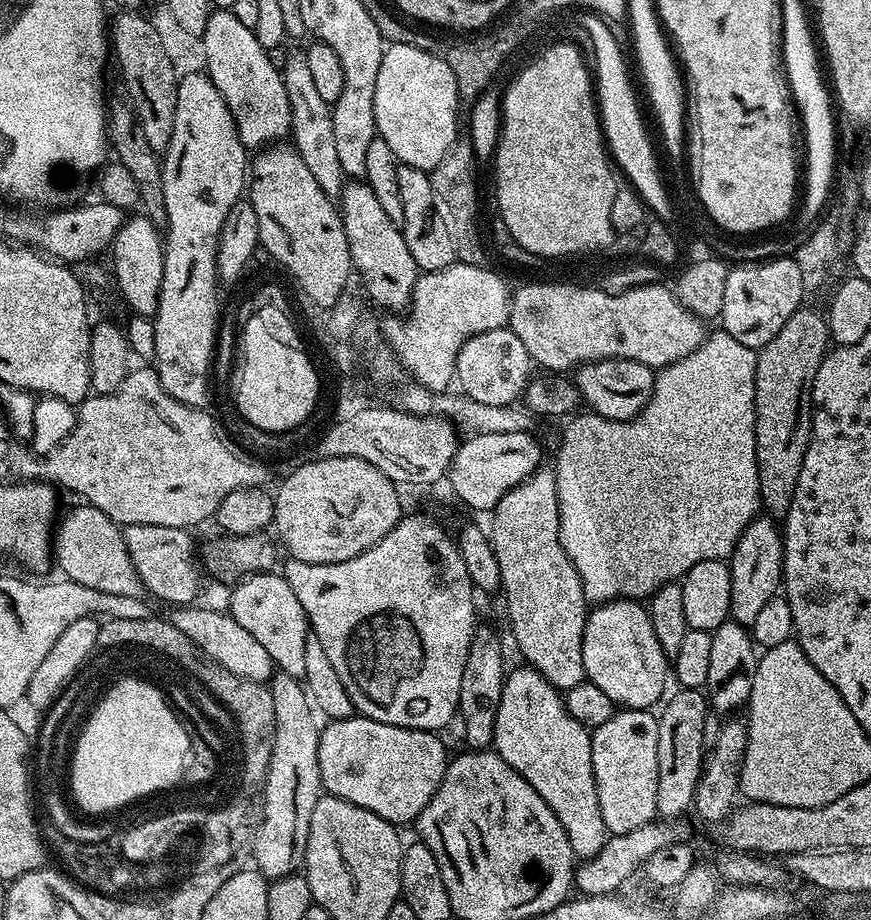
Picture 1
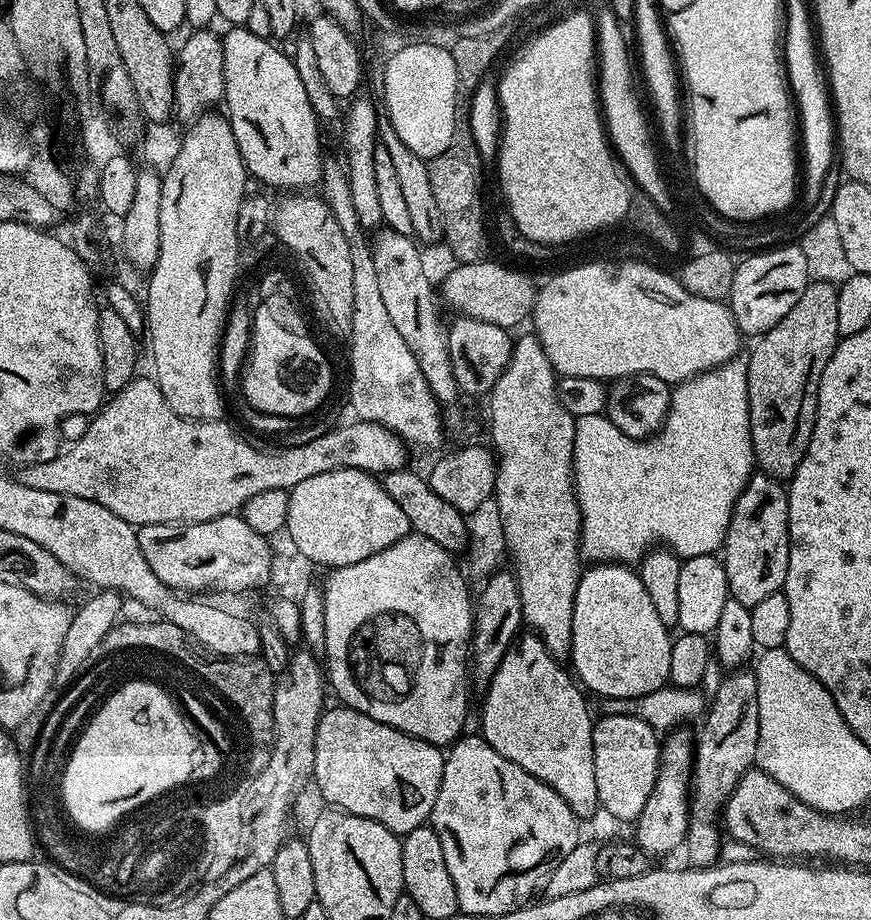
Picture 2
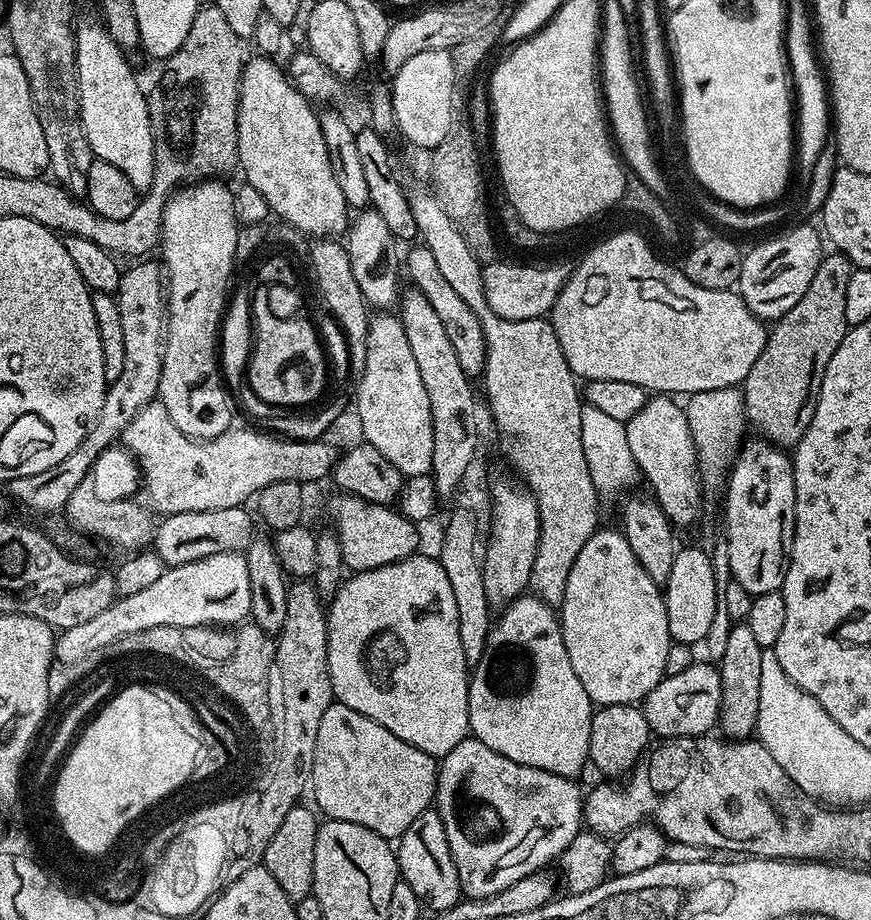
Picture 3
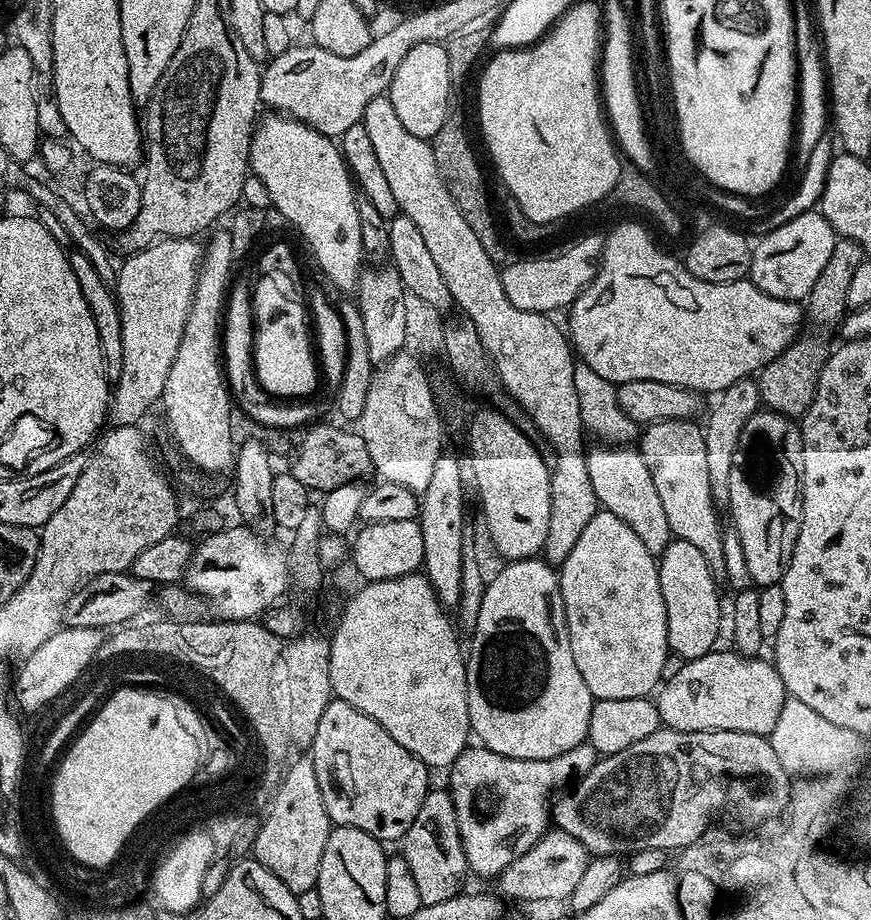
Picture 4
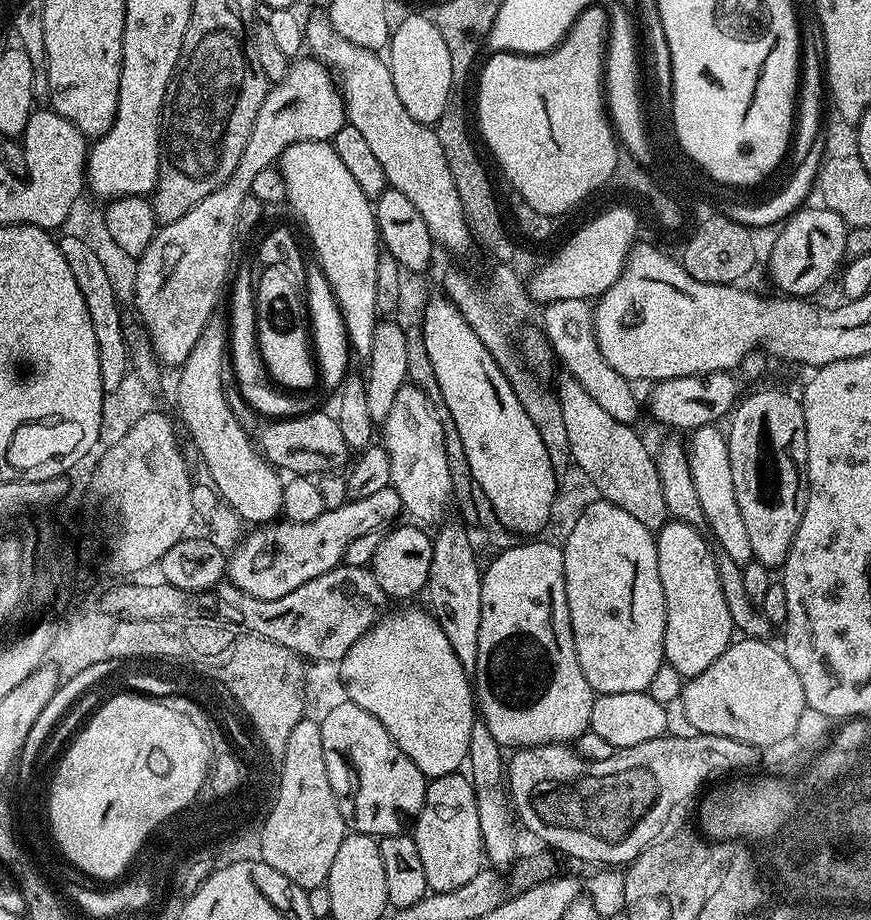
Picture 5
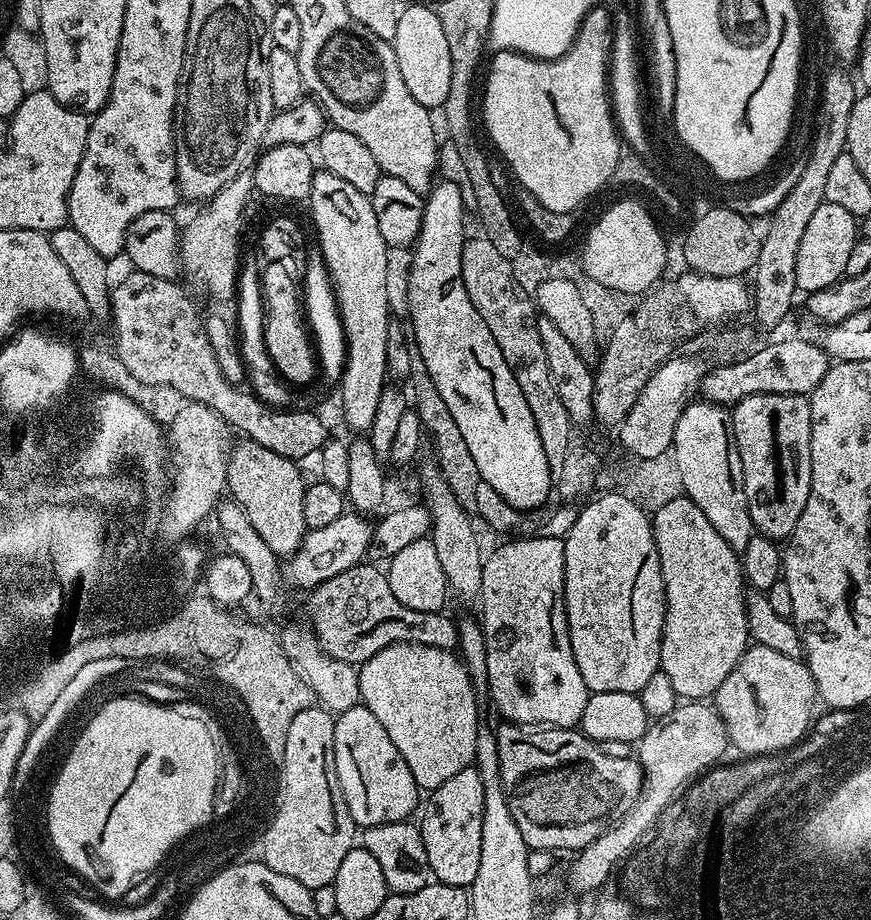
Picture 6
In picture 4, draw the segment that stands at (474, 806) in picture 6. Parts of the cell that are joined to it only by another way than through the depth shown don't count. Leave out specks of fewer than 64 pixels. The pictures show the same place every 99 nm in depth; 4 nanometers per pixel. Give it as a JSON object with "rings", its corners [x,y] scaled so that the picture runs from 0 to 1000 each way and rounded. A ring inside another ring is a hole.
{"rings":[[[497,855],[489,863],[485,880],[480,880],[475,893],[471,893],[471,902],[466,902],[462,914],[462,929],[475,949],[480,973],[485,975],[487,983],[512,980],[512,976],[528,973],[528,960],[532,959],[533,951],[538,951],[540,948],[530,920],[530,907],[526,900],[526,885],[521,878],[519,862],[506,857]]]}

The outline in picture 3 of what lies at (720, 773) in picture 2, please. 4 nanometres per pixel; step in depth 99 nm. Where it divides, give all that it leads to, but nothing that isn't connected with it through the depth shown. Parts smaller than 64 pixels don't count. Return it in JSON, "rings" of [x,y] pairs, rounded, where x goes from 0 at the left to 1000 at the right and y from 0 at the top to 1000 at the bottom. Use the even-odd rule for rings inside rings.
{"rings":[[[856,676],[842,677],[840,684],[837,685],[834,708],[824,721],[828,737],[828,765],[824,791],[835,803],[858,804],[867,797],[868,786],[870,785],[870,750],[875,747],[875,711],[877,708],[879,707],[875,702],[870,702],[870,697],[867,696],[866,688],[861,686],[861,680]]]}

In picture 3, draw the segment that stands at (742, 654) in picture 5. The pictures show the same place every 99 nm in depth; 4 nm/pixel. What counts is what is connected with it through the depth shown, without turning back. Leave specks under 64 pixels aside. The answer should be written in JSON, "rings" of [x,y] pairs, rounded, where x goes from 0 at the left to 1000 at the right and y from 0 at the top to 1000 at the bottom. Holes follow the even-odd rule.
{"rings":[[[797,720],[782,733],[763,735],[736,762],[735,771],[744,792],[759,803],[804,800],[814,797],[825,784],[828,737],[825,727],[813,720]]]}

